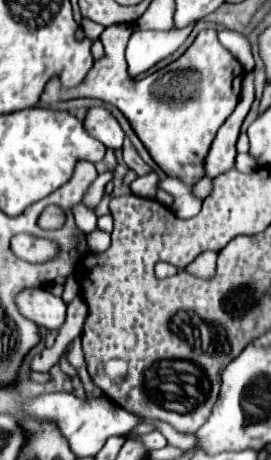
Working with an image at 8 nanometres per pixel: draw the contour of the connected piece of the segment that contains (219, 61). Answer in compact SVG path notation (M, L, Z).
M112 24L106 28L100 36L104 58L94 62L88 78L72 90L60 88L58 76L50 78L38 104L52 106L74 98L96 98L112 104L128 118L150 156L168 176L180 176L184 182L196 182L204 174L204 154L208 154L208 146L212 144L216 130L238 104L244 68L232 52L218 42L216 30L206 28L178 60L142 80L134 80L126 70L125 60L125 48L131 34L130 24Z

